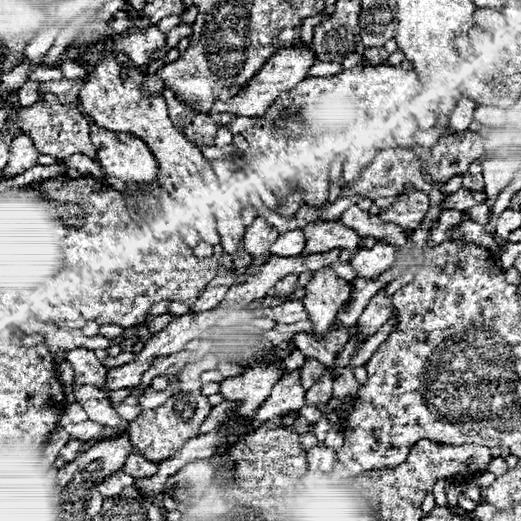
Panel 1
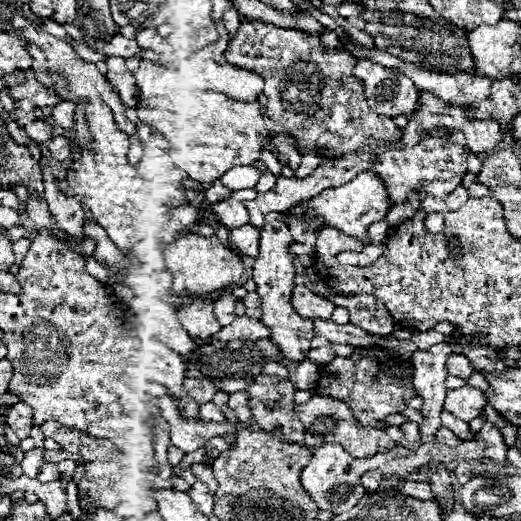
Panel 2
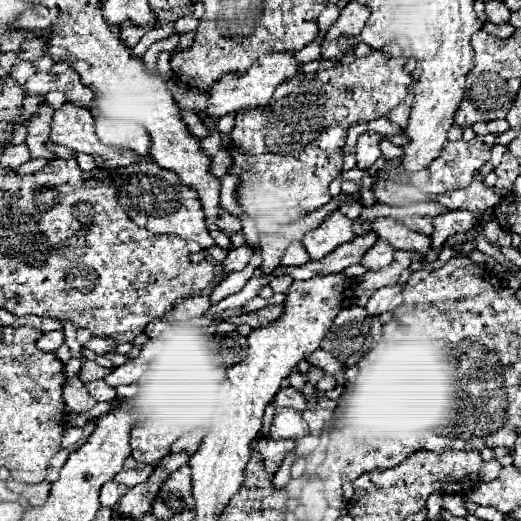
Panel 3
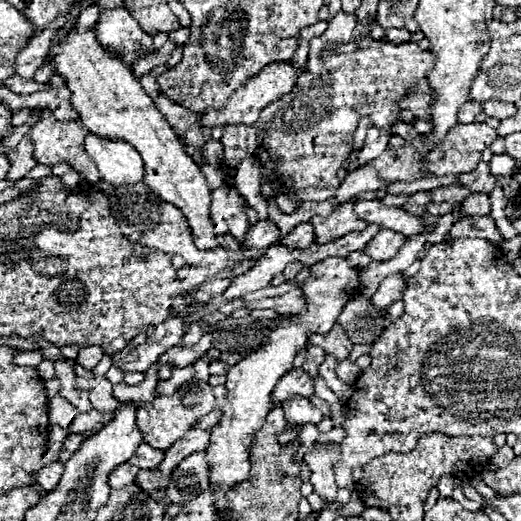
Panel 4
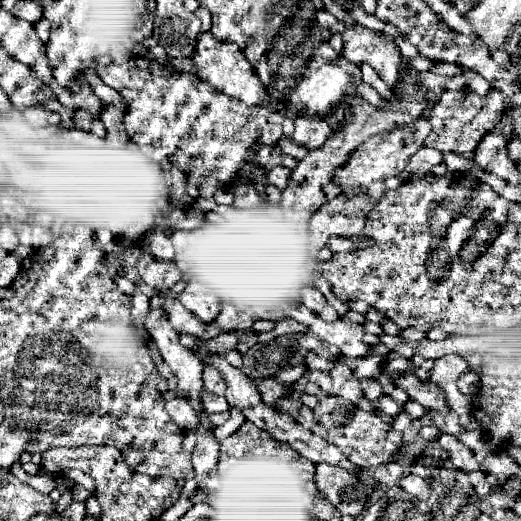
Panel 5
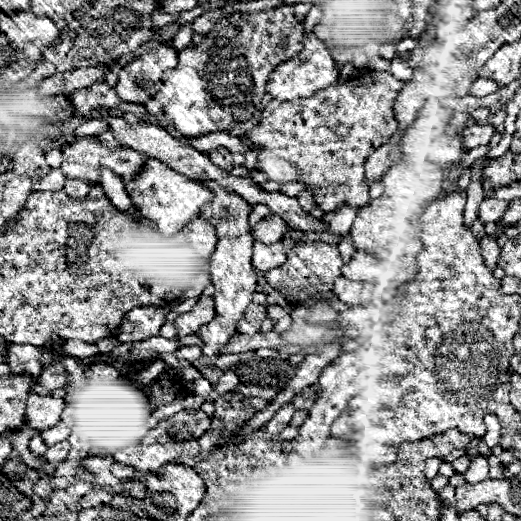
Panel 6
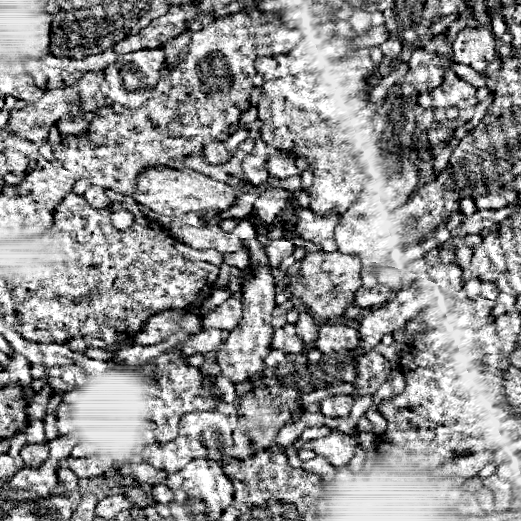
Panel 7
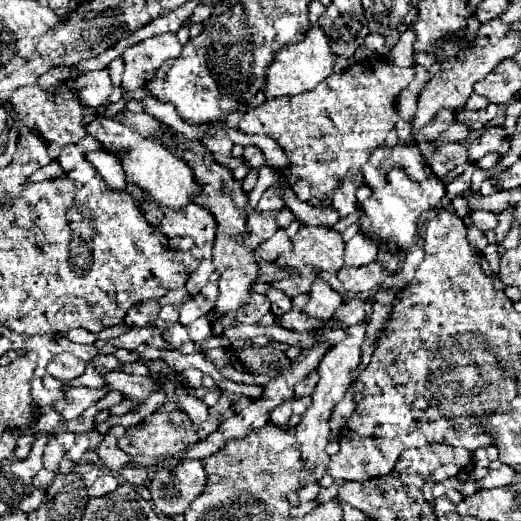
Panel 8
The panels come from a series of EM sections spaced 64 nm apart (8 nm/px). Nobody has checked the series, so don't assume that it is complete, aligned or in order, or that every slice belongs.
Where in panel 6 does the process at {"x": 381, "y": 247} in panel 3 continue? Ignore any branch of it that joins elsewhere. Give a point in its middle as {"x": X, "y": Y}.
{"x": 356, "y": 293}

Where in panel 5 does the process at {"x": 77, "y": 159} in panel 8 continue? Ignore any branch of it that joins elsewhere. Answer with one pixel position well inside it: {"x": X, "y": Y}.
{"x": 455, "y": 163}

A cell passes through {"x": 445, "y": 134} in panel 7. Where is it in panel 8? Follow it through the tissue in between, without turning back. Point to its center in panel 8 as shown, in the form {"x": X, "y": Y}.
{"x": 492, "y": 141}

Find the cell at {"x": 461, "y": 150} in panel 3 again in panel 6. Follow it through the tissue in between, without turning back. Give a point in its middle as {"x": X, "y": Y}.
{"x": 449, "y": 150}

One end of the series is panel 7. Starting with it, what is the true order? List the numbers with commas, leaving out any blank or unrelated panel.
7, 2, 6, 8, 5, 1, 4, 3

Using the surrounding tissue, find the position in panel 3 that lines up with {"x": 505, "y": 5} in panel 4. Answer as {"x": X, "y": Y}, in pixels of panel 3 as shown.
{"x": 492, "y": 20}

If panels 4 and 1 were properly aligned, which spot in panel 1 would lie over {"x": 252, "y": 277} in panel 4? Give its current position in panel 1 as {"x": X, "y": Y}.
{"x": 246, "y": 287}

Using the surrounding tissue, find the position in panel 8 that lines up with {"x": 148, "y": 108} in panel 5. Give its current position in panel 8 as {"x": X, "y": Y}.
{"x": 372, "y": 108}

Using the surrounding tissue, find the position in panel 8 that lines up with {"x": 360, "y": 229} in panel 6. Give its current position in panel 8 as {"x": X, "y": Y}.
{"x": 361, "y": 218}

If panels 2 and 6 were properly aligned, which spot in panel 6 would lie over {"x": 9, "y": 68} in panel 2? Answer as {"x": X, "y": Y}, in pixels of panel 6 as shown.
{"x": 501, "y": 74}

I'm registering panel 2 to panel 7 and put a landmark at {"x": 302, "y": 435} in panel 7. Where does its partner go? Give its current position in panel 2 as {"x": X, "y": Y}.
{"x": 229, "y": 421}

